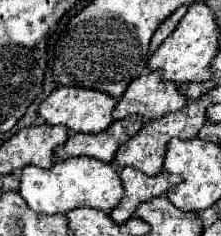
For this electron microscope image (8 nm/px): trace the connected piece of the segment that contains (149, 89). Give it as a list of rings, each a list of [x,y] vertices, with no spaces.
[[[154,70],[132,80],[114,110],[114,118],[120,120],[138,114],[144,120],[156,120],[168,112],[184,108],[186,102],[188,98],[178,90],[178,86],[174,82],[166,82],[160,72]]]

